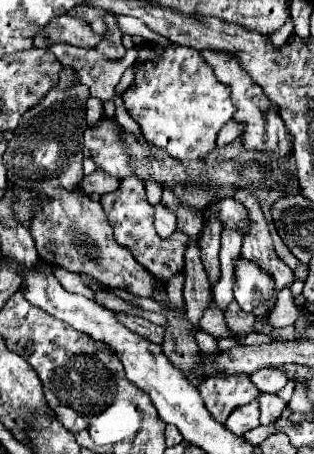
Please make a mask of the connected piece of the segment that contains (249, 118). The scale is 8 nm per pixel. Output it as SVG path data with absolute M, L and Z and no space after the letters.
M203 51L203 57L213 67L215 77L223 85L227 85L231 89L231 101L235 101L233 105L237 109L233 119L243 125L241 145L245 149L257 149L257 151L265 151L265 153L275 153L277 157L289 155L291 149L293 149L293 135L285 127L281 115L271 107L271 101L267 99L263 89L247 73L243 73L243 67L239 65L239 59L229 57L227 53L213 53L213 51Z

